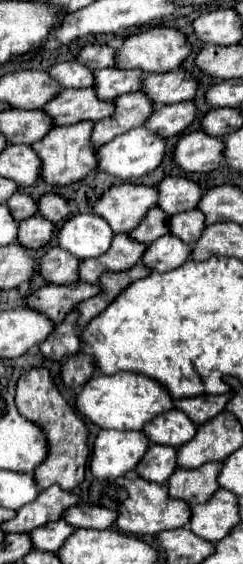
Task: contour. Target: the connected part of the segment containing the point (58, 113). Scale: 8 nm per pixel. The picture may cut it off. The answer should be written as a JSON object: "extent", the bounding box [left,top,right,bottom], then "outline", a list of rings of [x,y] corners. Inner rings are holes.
{"extent":[44,88,114,126],"outline":[[[68,88],[56,100],[50,100],[44,110],[54,118],[56,126],[68,126],[82,120],[98,122],[114,114],[114,102],[100,100],[96,88]]]}

